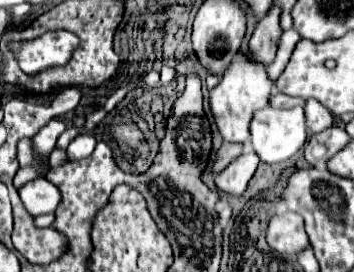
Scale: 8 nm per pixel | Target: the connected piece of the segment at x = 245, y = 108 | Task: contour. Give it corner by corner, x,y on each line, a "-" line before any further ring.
239,57
231,63
229,71
223,75
221,83
209,93
209,107
215,119
215,125
223,137
223,143
249,143
249,121
255,109
267,107
267,99
273,91
273,81
267,77
261,65

